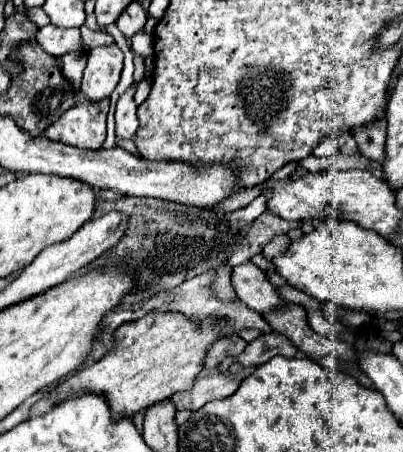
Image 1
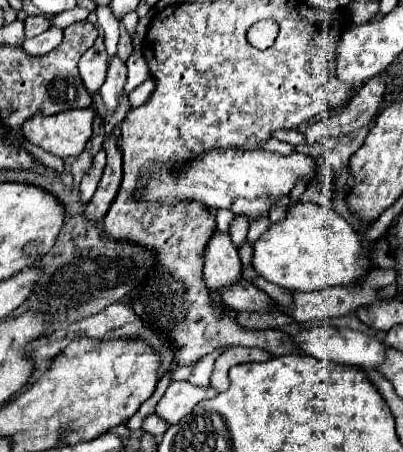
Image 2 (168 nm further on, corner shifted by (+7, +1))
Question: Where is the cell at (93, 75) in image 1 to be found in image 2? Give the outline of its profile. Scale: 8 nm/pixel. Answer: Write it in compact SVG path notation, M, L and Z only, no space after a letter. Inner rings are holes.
M99 37L93 47L89 47L83 57L79 59L79 75L83 79L85 89L93 95L101 89L101 85L105 83L105 75L107 75L107 65L109 65L109 57L105 51L105 43L103 37Z

